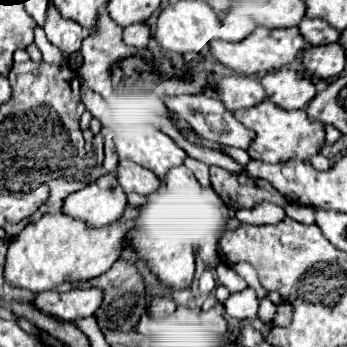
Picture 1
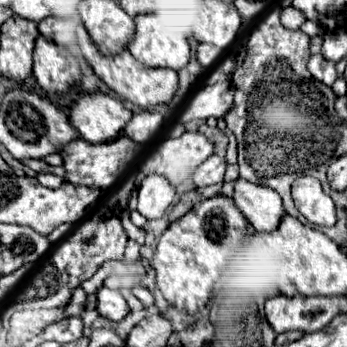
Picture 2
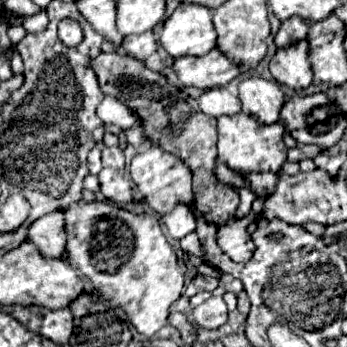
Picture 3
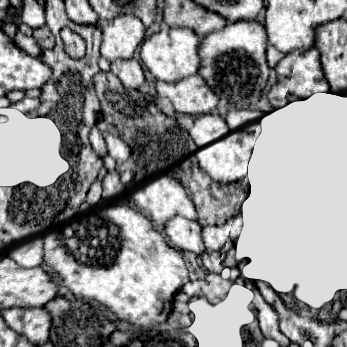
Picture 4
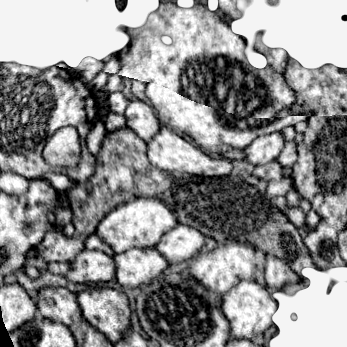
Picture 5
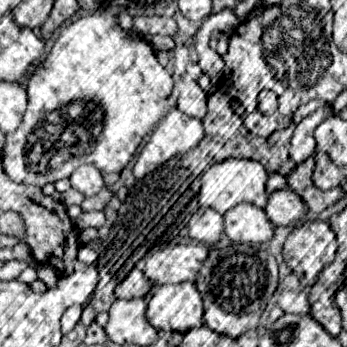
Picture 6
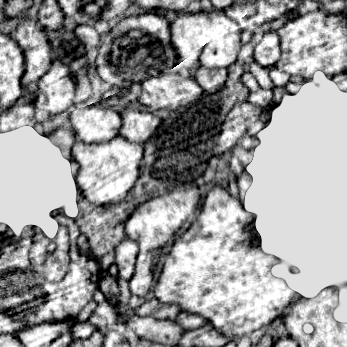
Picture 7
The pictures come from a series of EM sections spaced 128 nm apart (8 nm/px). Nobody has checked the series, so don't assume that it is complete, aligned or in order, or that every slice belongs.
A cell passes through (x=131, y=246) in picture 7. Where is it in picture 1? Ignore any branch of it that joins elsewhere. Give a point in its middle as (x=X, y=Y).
(x=182, y=182)

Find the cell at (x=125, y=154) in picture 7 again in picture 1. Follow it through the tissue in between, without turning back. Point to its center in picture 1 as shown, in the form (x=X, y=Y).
(x=279, y=134)

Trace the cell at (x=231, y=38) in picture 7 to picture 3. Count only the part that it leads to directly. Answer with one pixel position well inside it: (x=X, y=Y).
(x=139, y=11)

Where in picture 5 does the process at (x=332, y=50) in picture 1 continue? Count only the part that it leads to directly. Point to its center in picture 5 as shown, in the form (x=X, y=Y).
(x=105, y=308)

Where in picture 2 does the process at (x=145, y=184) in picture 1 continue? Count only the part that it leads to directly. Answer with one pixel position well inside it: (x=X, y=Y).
(x=211, y=172)

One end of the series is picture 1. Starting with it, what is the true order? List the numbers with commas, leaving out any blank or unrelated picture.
1, 2, 3, 4, 5, 6, 7

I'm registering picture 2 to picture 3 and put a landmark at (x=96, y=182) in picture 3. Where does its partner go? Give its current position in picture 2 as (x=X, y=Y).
(x=234, y=164)

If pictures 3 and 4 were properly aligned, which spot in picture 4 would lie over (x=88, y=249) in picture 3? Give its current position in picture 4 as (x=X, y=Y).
(x=75, y=250)

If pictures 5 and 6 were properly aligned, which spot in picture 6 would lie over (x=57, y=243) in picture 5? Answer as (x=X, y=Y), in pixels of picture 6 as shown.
(x=321, y=175)

